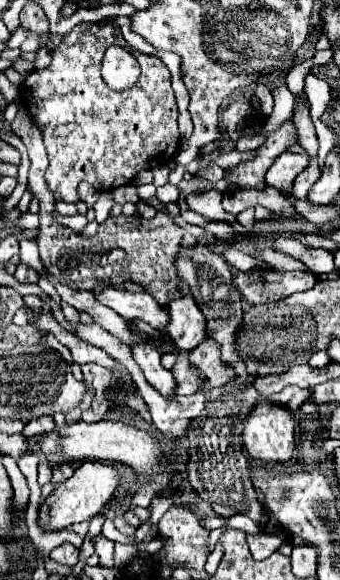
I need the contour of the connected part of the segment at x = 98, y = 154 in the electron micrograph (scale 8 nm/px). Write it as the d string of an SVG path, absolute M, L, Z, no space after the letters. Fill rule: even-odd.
M77 23L61 43L51 51L51 65L27 75L21 85L21 99L25 107L31 107L31 115L39 125L45 141L49 167L45 169L45 181L49 189L67 203L77 203L77 185L81 181L91 183L97 191L113 191L121 185L131 183L139 171L167 165L179 145L177 129L177 101L171 89L171 73L165 63L155 55L135 53L123 39L119 25L111 23ZM109 45L121 45L139 59L141 75L131 89L113 91L101 77L101 61Z

